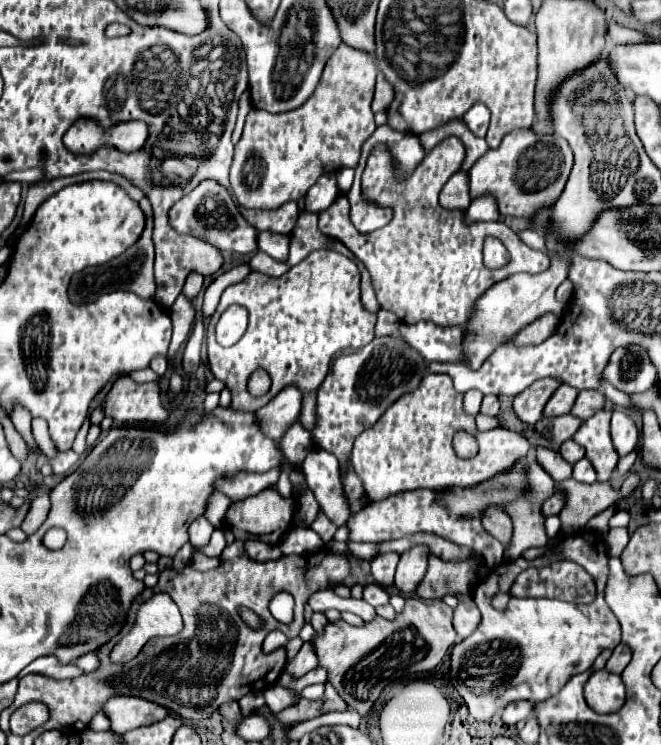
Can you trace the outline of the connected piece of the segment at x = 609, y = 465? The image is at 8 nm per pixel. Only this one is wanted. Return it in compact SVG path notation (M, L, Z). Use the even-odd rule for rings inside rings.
M601 410L587 418L573 436L573 440L587 450L587 458L597 472L597 482L609 482L619 462L619 454L609 434L609 420L611 410Z

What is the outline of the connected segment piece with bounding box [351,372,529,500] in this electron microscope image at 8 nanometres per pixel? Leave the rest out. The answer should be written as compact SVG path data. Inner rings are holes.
M429 372L413 394L399 398L375 426L357 438L351 464L369 498L381 500L389 494L415 488L439 490L447 486L473 486L507 470L527 452L529 442L521 432L505 428L479 432L475 418L463 412L463 394L453 388L453 380L447 374ZM459 428L475 434L479 440L479 454L471 460L457 458L451 448L451 438Z

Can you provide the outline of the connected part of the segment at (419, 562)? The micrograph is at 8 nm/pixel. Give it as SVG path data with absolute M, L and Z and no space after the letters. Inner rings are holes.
M417 545L400 555L395 572L395 588L401 594L411 596L427 572L430 551L425 545Z

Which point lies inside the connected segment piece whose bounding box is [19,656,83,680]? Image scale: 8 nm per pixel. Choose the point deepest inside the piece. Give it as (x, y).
(48, 666)

